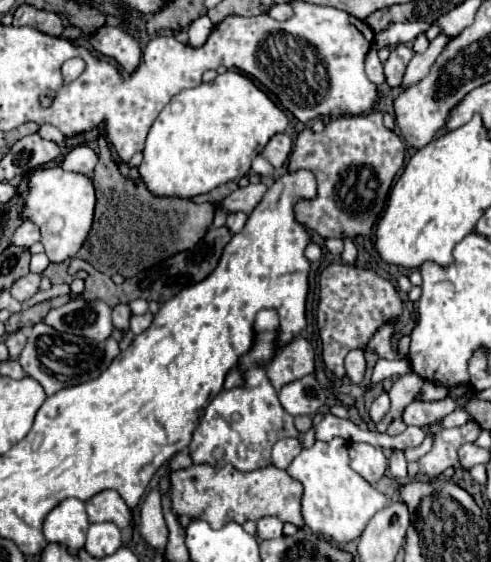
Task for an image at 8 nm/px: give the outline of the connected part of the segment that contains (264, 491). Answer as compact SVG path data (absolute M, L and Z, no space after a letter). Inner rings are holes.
M191 465L189 469L171 473L171 501L177 515L189 515L193 519L205 519L211 527L219 529L229 521L243 525L245 521L259 521L261 517L273 515L283 523L293 523L303 529L305 521L301 517L301 495L303 485L287 475L287 471L269 465L255 469L251 473L241 473L235 467L211 467L211 465ZM183 479L193 479L193 493L187 491Z

